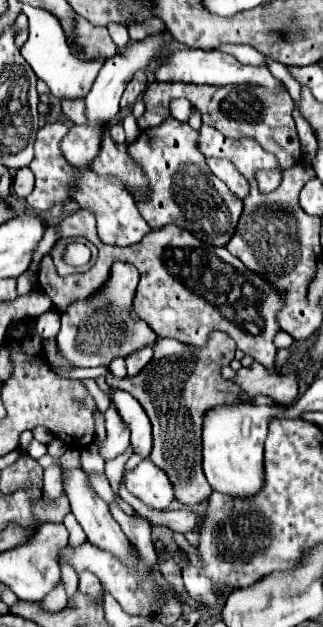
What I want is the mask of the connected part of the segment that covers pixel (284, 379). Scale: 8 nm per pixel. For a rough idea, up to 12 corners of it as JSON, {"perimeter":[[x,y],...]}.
{"perimeter":[[253,362],[235,382],[247,398],[271,396],[283,406],[297,398],[297,374],[275,374]]}

